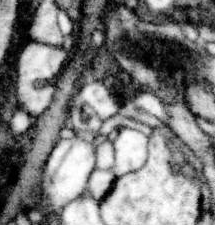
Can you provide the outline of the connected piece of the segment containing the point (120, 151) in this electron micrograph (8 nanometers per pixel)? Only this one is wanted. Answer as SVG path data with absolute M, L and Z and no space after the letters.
M122 128L118 138L114 140L114 148L116 148L116 162L112 172L116 176L124 176L144 166L148 156L148 136L132 128Z

